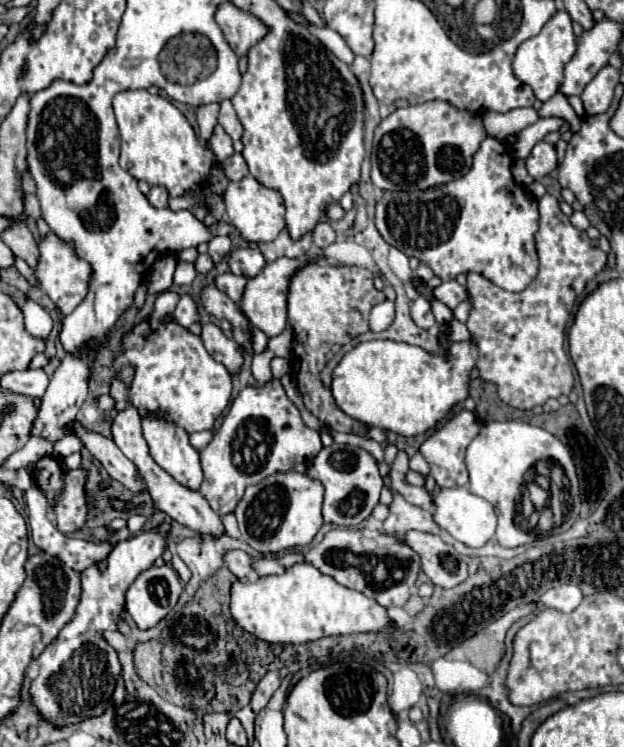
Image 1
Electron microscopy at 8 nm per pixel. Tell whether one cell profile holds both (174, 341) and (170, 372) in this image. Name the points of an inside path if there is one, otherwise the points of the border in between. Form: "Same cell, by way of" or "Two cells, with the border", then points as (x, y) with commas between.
Same cell, by way of (167, 354)

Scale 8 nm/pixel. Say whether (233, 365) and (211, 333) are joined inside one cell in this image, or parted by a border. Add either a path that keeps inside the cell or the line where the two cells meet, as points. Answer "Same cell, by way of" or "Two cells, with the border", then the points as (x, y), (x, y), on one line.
Same cell, by way of (230, 360)

